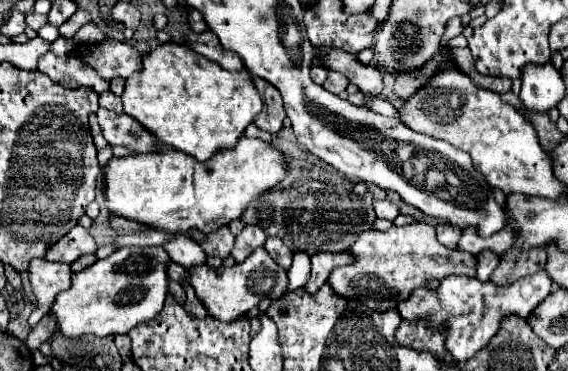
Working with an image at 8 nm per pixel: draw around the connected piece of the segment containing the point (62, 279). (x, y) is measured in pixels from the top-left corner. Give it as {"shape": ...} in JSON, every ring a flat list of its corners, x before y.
{"shape":[[45,258,31,260,27,272,29,272,33,292,39,300,37,310,33,310,28,318,29,326,35,326,49,312,57,294,71,288,73,272,69,264,55,264]]}

